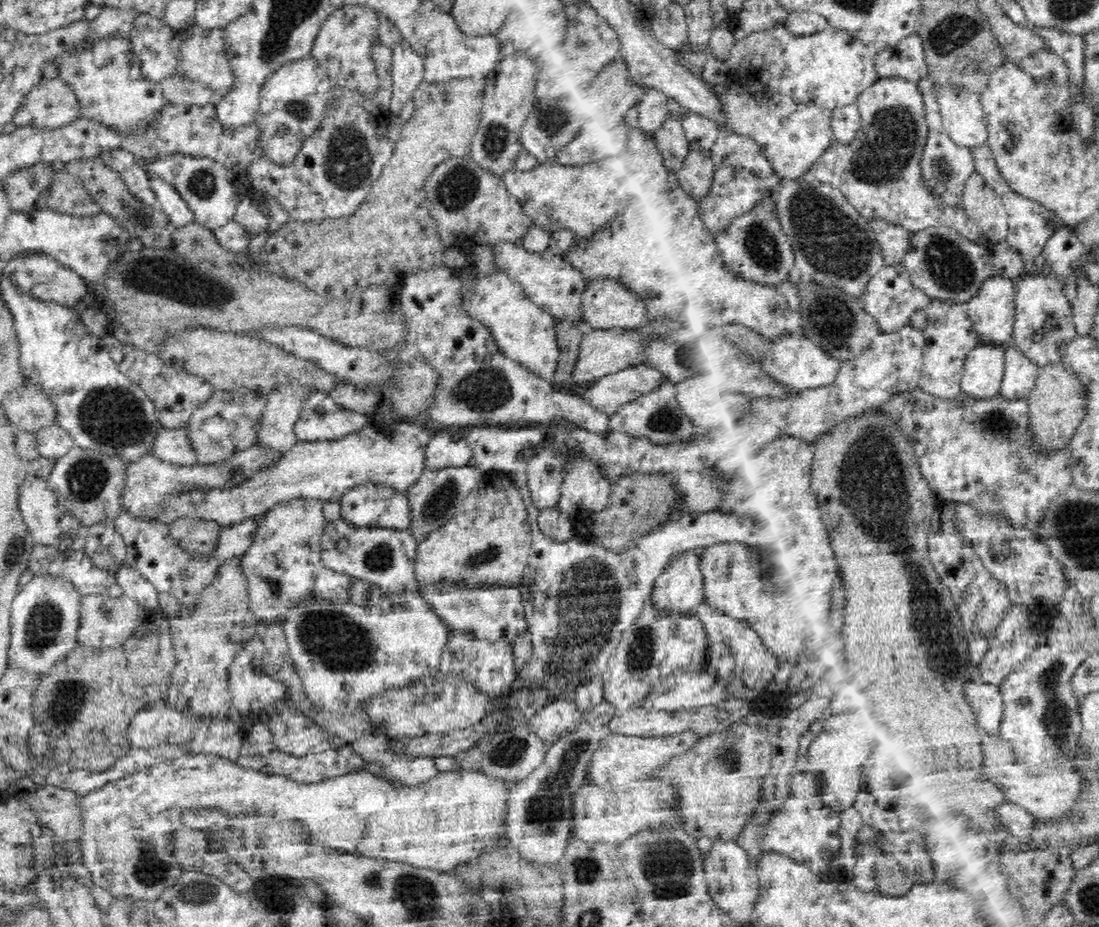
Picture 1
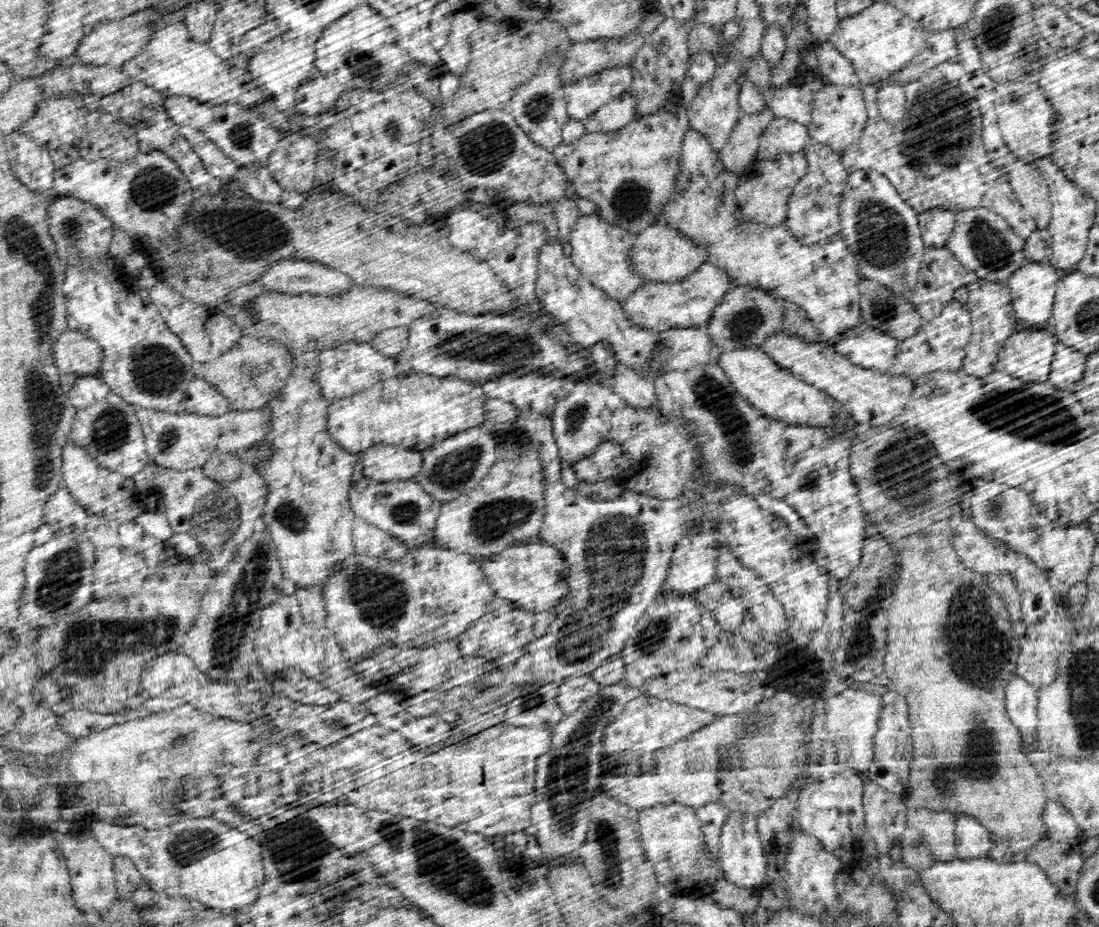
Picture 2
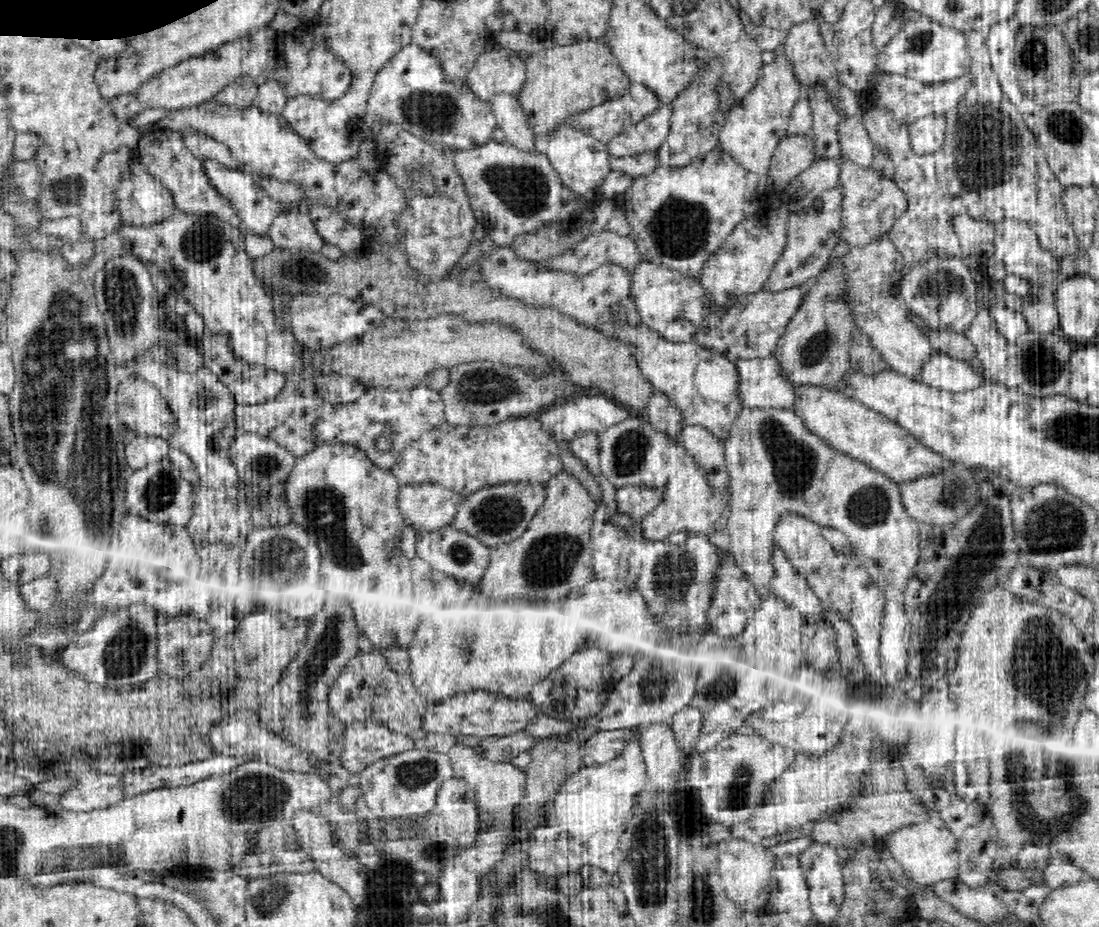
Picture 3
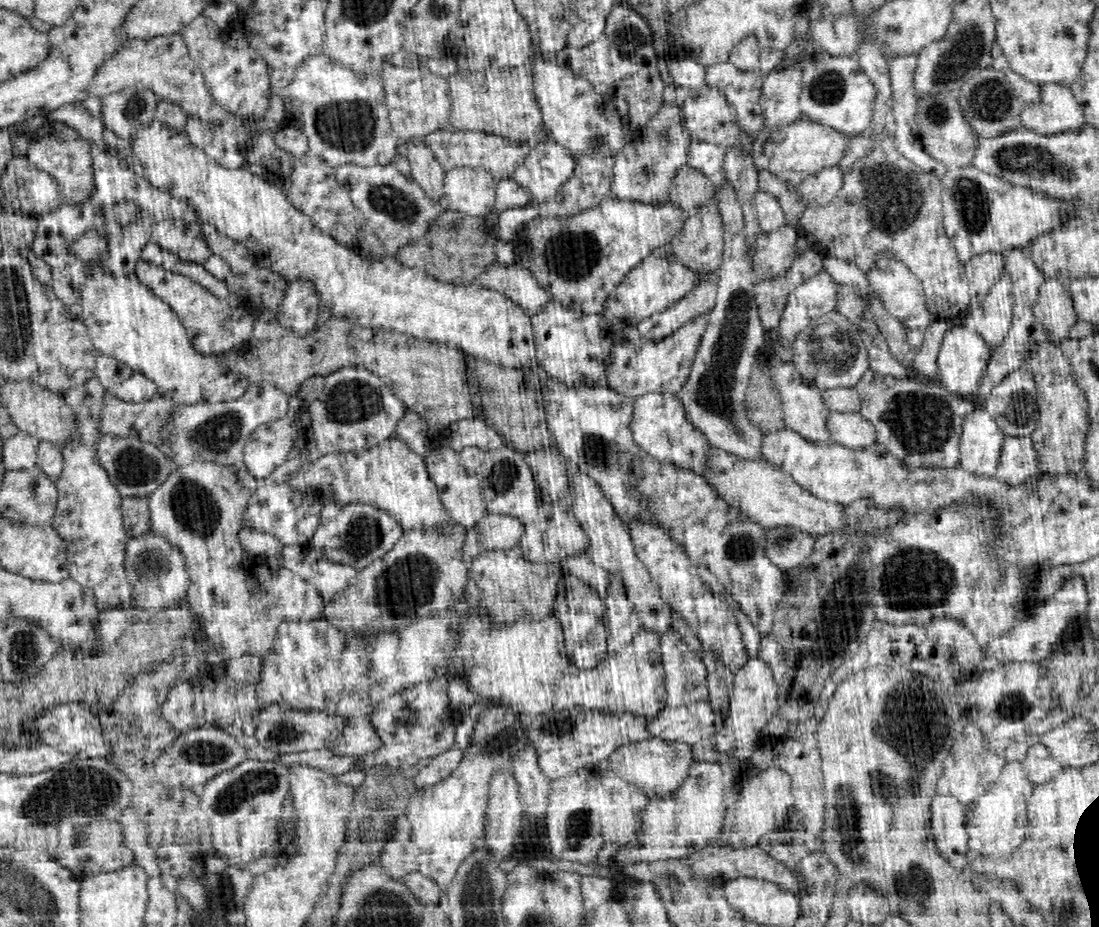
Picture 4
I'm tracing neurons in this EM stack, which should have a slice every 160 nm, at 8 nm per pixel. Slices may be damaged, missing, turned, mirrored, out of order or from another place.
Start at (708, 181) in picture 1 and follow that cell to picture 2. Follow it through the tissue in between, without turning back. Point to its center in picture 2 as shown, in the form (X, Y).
(742, 150)

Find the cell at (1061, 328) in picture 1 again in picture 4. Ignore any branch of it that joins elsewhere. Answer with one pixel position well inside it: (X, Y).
(1015, 404)

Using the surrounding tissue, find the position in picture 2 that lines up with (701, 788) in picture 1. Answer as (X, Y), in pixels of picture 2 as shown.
(725, 751)

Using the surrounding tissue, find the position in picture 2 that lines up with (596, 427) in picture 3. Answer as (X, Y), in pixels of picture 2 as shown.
(538, 393)

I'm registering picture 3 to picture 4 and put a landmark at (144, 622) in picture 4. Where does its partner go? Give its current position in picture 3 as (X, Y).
(291, 625)

